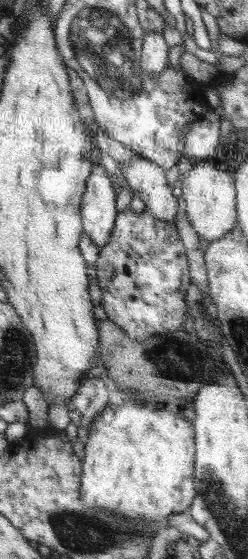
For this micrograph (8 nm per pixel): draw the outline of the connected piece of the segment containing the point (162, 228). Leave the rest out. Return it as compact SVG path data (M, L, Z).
M130 208L121 211L119 218L116 218L116 227L114 233L111 235L111 240L104 247L100 247L100 254L95 262L96 271L98 271L99 286L102 288L102 307L106 311L106 318L112 322L119 324L126 331L128 335L138 341L146 341L150 337L154 337L160 333L176 331L183 328L187 313L187 291L191 287L191 276L189 275L189 264L185 253L185 246L182 246L182 240L176 234L173 221L164 221L163 219L155 218L154 215L147 214L145 211L141 214L132 212Z

